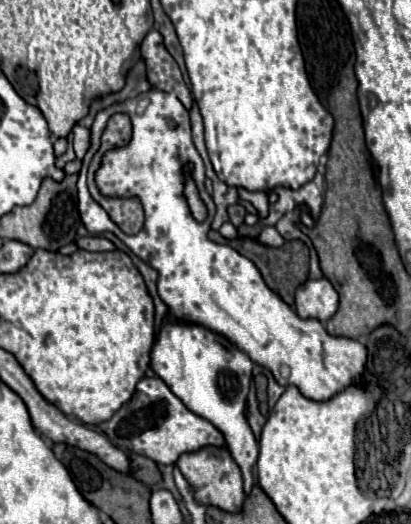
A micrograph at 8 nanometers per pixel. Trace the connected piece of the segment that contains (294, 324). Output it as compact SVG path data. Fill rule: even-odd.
M150 89L134 99L114 103L114 105L98 111L94 117L94 123L90 127L90 149L88 149L90 157L96 153L96 149L100 145L100 135L102 135L102 129L106 127L108 117L116 111L124 111L130 115L132 137L126 145L114 147L104 153L102 163L100 163L96 177L94 177L96 187L100 189L100 193L104 197L138 197L140 199L140 203L144 207L144 215L146 215L144 229L140 233L136 233L134 237L120 239L120 241L134 255L138 255L144 263L148 263L150 267L154 267L158 271L158 293L160 293L162 301L170 307L172 315L176 315L178 319L188 317L194 323L202 323L204 327L222 333L238 349L248 353L254 363L270 369L278 385L282 385L282 387L294 385L308 399L314 399L314 401L330 399L330 395L334 395L334 391L342 391L342 387L346 387L346 383L354 383L354 379L360 379L360 375L364 373L364 365L366 365L366 347L364 345L360 345L354 339L328 335L328 331L322 327L322 323L318 319L300 319L296 315L296 311L292 311L290 305L286 305L278 297L278 293L268 289L260 271L256 269L256 265L250 259L246 259L244 255L240 255L232 247L218 245L208 239L216 206L206 191L205 165L202 157L198 155L194 143L192 143L190 115L188 115L188 109L180 103L180 99L172 93L164 93L160 89ZM144 97L150 99L150 105L146 107L146 111L142 115L136 115L138 101ZM188 163L192 163L192 179L200 191L200 197L204 199L204 203L208 207L208 219L204 223L198 223L192 217L188 203L186 203L186 197L184 197L184 185L186 185L184 167Z

